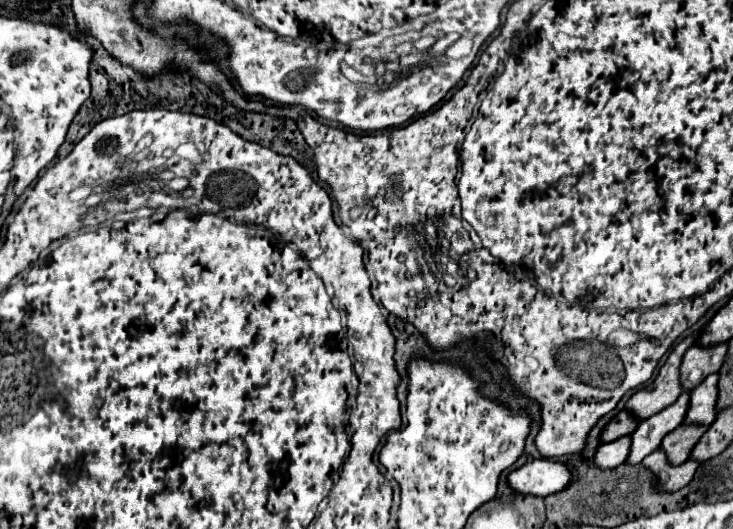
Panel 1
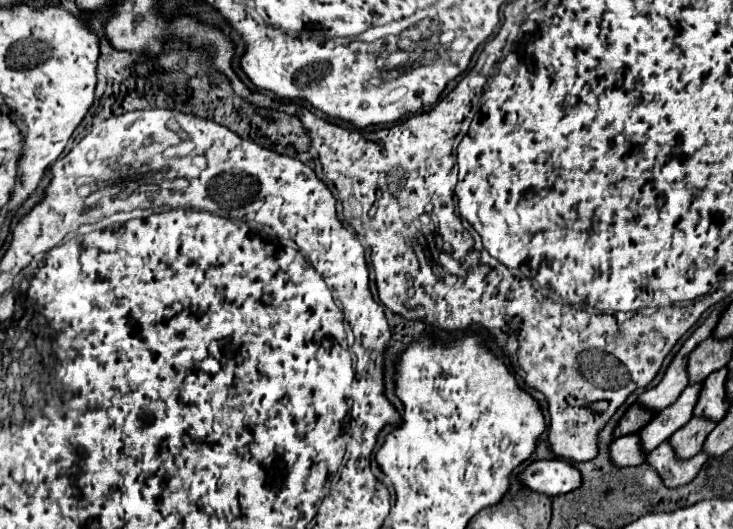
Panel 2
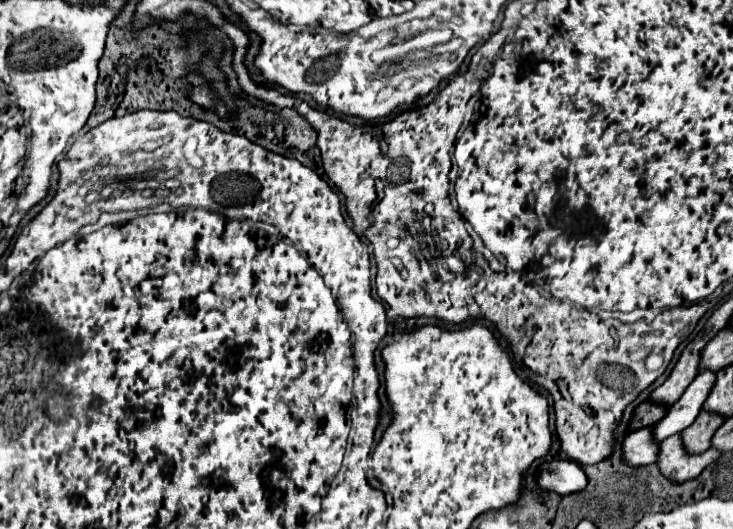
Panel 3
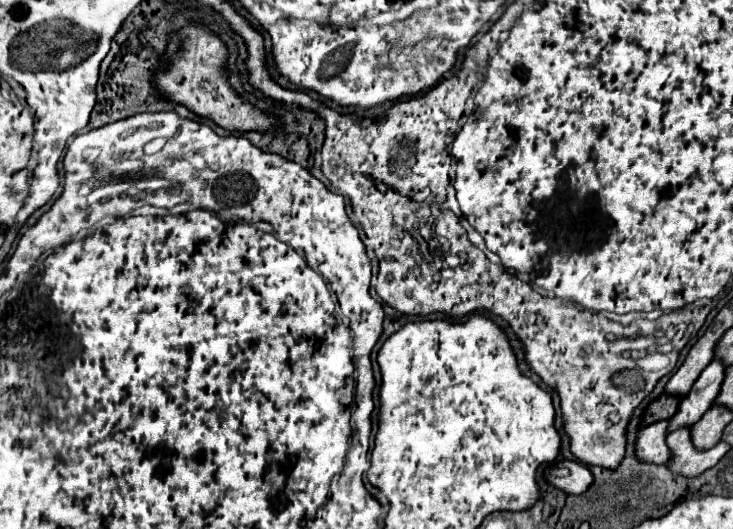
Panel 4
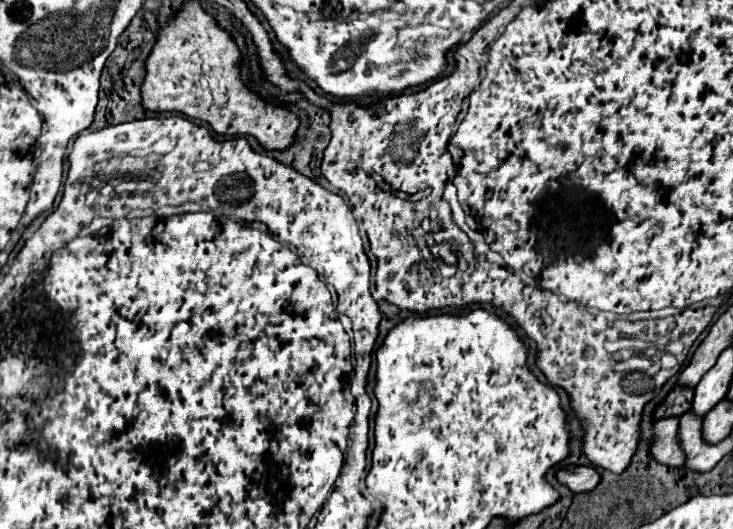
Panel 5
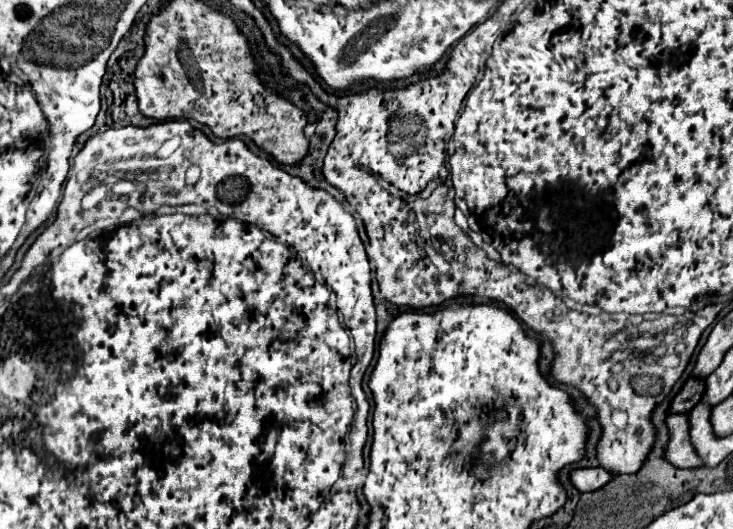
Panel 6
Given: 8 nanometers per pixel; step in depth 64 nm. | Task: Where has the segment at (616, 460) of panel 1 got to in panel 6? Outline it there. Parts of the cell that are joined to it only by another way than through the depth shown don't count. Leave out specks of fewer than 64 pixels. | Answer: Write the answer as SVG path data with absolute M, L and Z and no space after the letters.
M672 414L666 418L668 426L668 446L664 458L676 468L700 468L700 460L696 452L692 452L692 444L688 444L688 416Z

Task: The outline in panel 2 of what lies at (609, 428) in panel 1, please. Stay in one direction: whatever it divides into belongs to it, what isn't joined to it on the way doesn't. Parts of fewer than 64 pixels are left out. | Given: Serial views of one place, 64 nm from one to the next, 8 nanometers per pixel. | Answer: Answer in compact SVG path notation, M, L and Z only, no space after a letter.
M632 404L626 410L626 414L622 416L622 420L618 422L618 426L614 430L614 438L620 438L624 434L636 434L644 424L648 424L648 420L652 420L652 416L654 416L654 412L644 410L638 404Z

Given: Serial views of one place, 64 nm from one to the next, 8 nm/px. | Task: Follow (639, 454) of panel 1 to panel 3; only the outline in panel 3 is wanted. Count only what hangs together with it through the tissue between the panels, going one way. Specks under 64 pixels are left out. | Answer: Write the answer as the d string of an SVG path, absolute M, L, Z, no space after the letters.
M700 372L680 396L680 400L668 406L664 418L652 426L652 438L656 442L662 442L672 434L682 432L696 420L702 410L700 404L704 404L704 396L708 396L708 388L712 388L712 376L714 372Z

